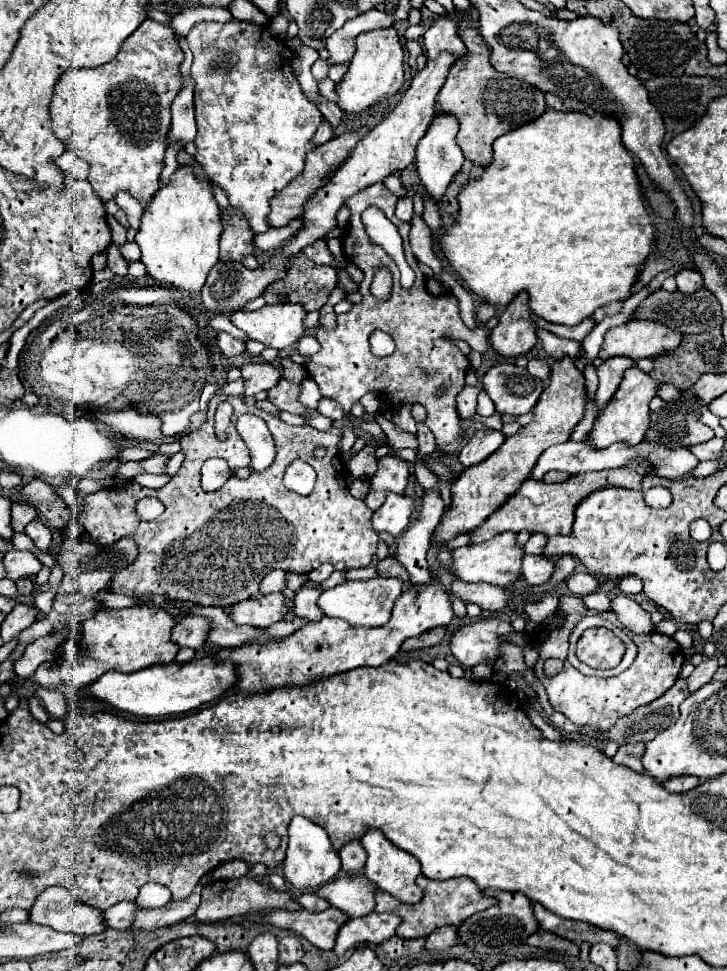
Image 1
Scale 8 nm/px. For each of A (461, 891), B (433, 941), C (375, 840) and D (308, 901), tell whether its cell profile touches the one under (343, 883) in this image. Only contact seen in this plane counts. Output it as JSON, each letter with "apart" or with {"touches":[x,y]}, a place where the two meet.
{"A":{"touches":[374,900]},"B":"apart","C":{"touches":[369,879]},"D":{"touches":[322,897]}}

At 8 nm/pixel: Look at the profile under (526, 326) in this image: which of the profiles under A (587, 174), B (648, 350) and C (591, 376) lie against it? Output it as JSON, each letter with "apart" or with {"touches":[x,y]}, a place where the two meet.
{"A":{"touches":[515,295]},"B":"apart","C":"apart"}

